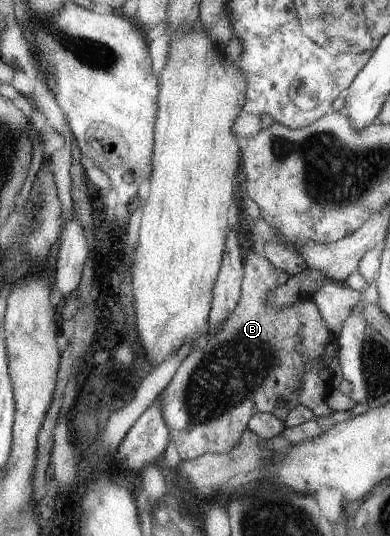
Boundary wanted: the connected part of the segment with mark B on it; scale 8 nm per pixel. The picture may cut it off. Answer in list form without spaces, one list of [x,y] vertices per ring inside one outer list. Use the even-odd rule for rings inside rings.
[[[252,250],[248,252],[246,260],[243,264],[243,278],[241,280],[241,296],[235,307],[230,311],[228,318],[221,324],[219,329],[214,333],[208,333],[207,330],[200,336],[198,344],[191,348],[188,356],[180,361],[174,376],[170,382],[161,390],[161,394],[156,400],[162,401],[162,416],[167,428],[170,429],[171,439],[177,448],[177,456],[180,461],[193,459],[194,457],[203,455],[204,453],[224,454],[229,453],[243,438],[247,435],[248,424],[252,424],[252,416],[260,416],[260,412],[273,414],[276,418],[284,421],[286,414],[290,408],[302,404],[310,409],[314,418],[317,416],[328,416],[332,412],[331,408],[326,403],[326,396],[330,395],[333,389],[332,386],[332,368],[317,369],[311,371],[308,369],[308,364],[312,364],[312,360],[320,360],[321,357],[328,358],[336,348],[336,334],[332,334],[324,324],[323,318],[320,316],[319,308],[316,306],[311,297],[301,297],[296,299],[288,307],[283,309],[275,309],[267,300],[266,293],[270,294],[269,290],[281,285],[285,282],[286,274],[284,271],[278,270],[275,265],[270,264],[268,260],[254,253]]]

